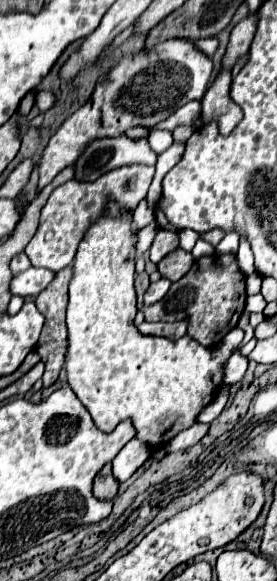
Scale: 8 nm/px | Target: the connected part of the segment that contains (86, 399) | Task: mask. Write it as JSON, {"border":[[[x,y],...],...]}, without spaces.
{"border":[[[109,204],[107,214],[101,216],[83,236],[79,250],[73,260],[73,280],[69,284],[69,308],[67,308],[67,356],[65,372],[67,382],[89,410],[95,426],[109,434],[121,420],[131,420],[135,428],[135,438],[151,448],[163,448],[179,432],[193,426],[201,410],[211,402],[223,384],[225,364],[231,354],[239,348],[243,340],[243,330],[229,330],[217,344],[205,348],[197,344],[191,336],[169,340],[165,336],[145,336],[133,326],[137,314],[135,291],[135,248],[133,248],[135,228],[131,226],[131,216],[121,214],[117,204]]]}

